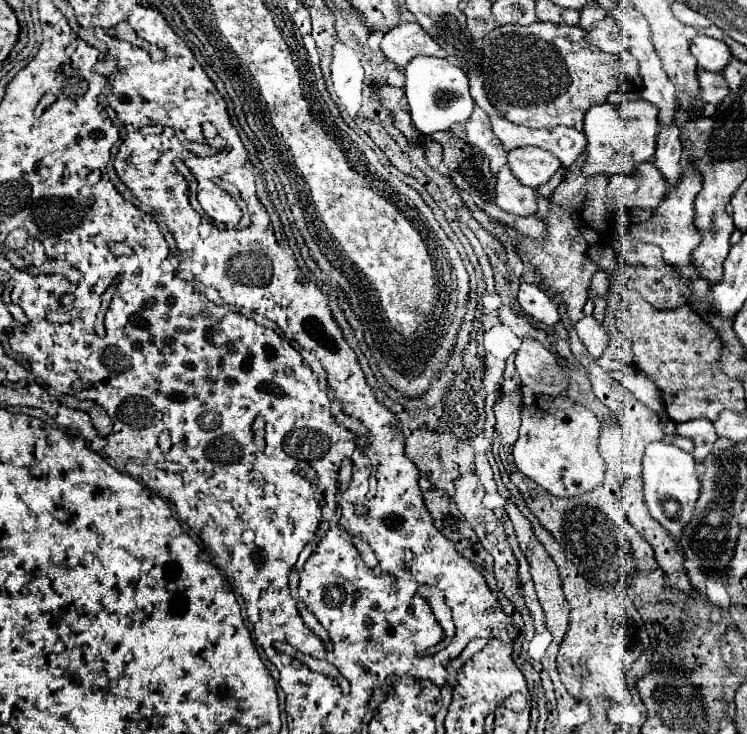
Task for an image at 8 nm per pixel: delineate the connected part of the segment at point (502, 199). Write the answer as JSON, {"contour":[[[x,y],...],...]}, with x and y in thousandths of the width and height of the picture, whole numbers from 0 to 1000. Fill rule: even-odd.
{"contour":[[[673,226],[665,237],[665,281],[689,294],[714,294],[719,289],[719,262],[708,253],[695,251],[695,245],[684,237],[681,226]]]}

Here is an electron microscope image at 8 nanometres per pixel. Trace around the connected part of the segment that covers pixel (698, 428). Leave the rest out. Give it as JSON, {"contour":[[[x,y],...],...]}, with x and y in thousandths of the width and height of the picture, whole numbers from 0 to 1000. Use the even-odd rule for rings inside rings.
{"contour":[[[925,572],[925,575],[906,578],[906,586],[917,586],[917,594],[925,594],[925,599],[930,605],[928,621],[930,621],[933,629],[941,629],[946,616],[954,613],[954,605],[960,599],[954,575],[949,575],[949,572]]]}

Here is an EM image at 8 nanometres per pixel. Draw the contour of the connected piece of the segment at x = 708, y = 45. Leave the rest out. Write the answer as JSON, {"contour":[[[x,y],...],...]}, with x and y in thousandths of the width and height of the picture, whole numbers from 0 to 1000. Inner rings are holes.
{"contour":[[[941,46],[925,54],[925,74],[930,76],[933,90],[949,98],[965,98],[973,90],[973,82],[979,79],[979,71],[971,57],[963,57]]]}

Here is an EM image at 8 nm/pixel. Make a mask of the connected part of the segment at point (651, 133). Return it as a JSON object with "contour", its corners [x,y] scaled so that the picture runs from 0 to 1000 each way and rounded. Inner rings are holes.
{"contour":[[[845,136],[831,142],[810,139],[805,144],[794,144],[783,153],[780,180],[786,185],[786,199],[780,202],[780,240],[791,243],[799,237],[823,240],[823,237],[847,237],[855,223],[869,221],[877,210],[877,188],[880,188],[880,147],[866,142],[863,136]]]}

